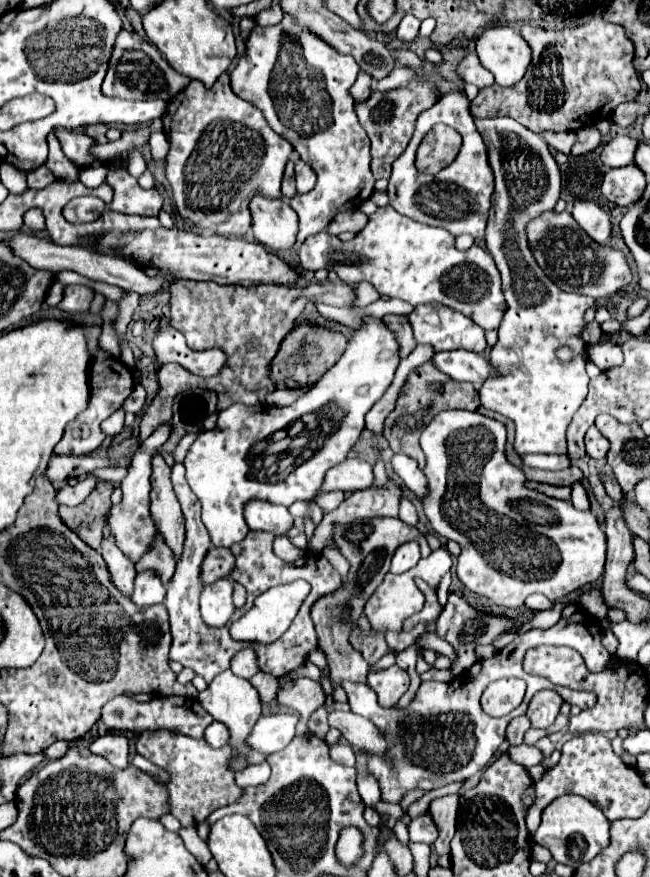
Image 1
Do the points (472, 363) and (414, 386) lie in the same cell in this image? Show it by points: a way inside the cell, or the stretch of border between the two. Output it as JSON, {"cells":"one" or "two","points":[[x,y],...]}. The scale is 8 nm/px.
{"cells":"two","points":[[431,361],[436,365],[436,368],[440,369],[440,372],[447,374],[454,380],[469,382],[477,389]]}

